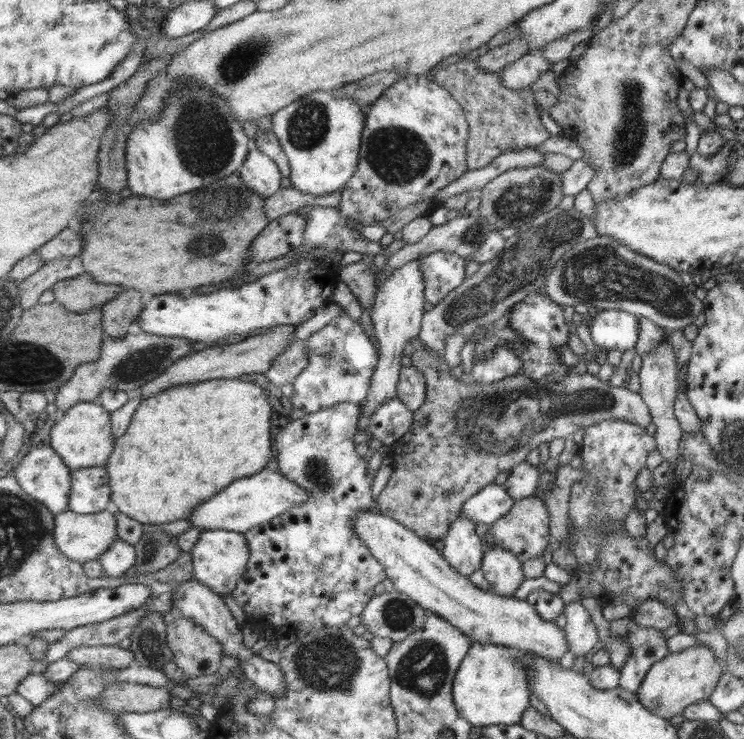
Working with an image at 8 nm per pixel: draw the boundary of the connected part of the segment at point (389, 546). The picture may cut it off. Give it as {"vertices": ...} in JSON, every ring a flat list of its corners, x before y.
{"vertices":[[375,509,361,511,353,526,357,536,384,565,397,590,447,620,473,643,503,645,517,651,531,650,539,657,557,661,568,651,563,631,554,623,542,620,526,600,502,597,480,589,468,577,461,576,430,540,419,537,407,525]]}

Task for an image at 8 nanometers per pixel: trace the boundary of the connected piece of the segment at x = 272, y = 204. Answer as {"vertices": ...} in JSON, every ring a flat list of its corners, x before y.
{"vertices":[[290,185,279,189,273,196,266,197,265,208,271,221,292,212,297,212,301,207,317,205,320,207,333,207,338,210,341,204,341,195,342,191,337,191,327,196,313,196]]}

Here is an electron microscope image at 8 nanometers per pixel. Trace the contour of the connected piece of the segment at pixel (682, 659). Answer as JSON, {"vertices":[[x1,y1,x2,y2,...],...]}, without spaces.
{"vertices":[[695,645,675,653,667,653,645,673,635,695,639,704,662,719,680,714,685,705,705,701,721,674,715,653,707,645]]}

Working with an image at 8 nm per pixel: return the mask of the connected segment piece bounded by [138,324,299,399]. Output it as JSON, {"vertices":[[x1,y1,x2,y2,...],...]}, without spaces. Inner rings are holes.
{"vertices":[[285,324,276,327,271,327,269,333,265,335,254,335,252,337,243,338,237,343,230,343,219,347,207,347,207,350,201,352,191,352,187,356,181,358,167,368,167,370,160,374,155,380,151,380,146,385,139,389,139,393,148,399,156,394,161,394,168,388,179,386,187,383,197,383,213,379,236,379,241,374,264,373,271,368,273,361,283,351,292,345,289,338,291,334,296,331,296,326,299,324]]}

